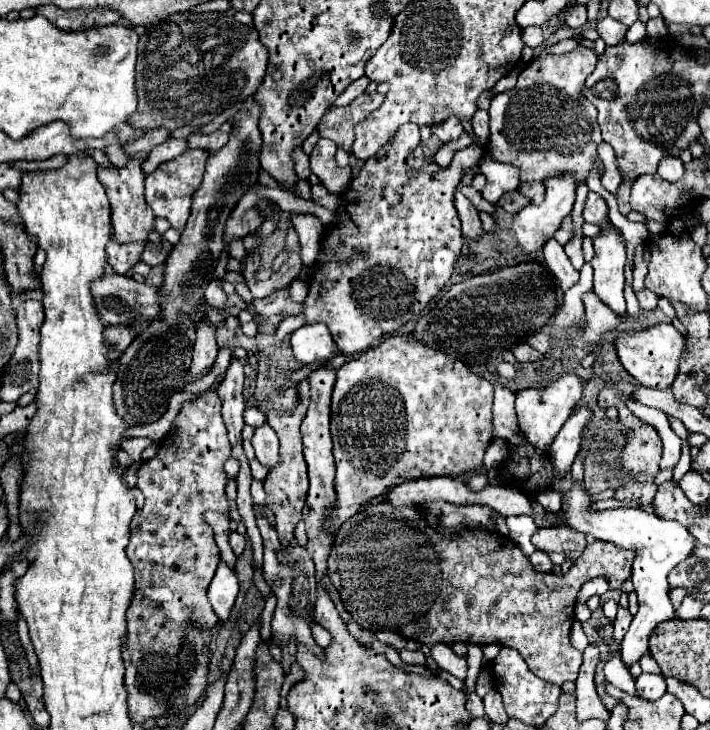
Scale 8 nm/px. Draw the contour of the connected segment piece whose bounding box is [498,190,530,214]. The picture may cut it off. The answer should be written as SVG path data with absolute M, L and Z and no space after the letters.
M518 190L508 192L506 196L502 196L502 200L498 200L498 204L502 204L502 208L510 214L516 214L518 210L522 210L524 206L528 206L528 198L524 198L524 194L520 194Z

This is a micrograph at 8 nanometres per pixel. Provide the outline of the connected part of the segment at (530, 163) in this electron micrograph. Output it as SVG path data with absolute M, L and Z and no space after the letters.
M584 46L568 54L550 54L534 58L518 76L518 82L512 90L496 94L490 104L490 142L486 152L500 160L520 168L522 182L544 180L558 174L572 174L576 182L584 182L592 170L592 166L600 160L596 148L602 142L600 126L596 122L596 108L588 98L584 98L584 82L590 72L596 68L596 52Z

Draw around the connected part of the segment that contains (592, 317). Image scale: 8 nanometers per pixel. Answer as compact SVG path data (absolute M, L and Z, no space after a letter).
M586 292L582 296L584 308L586 308L586 328L582 334L582 340L586 346L600 346L606 332L622 332L626 330L626 324L622 324L622 318L614 314L608 306L604 306L592 292Z

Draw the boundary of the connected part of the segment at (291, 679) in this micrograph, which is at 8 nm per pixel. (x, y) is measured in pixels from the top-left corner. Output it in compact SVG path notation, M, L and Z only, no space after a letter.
M294 664L294 666L292 666L292 670L290 670L290 674L286 676L286 680L284 680L280 691L279 706L281 709L287 710L288 692L290 691L290 688L292 688L296 682L300 682L300 680L302 680L302 670L300 670L300 666L298 666L298 664Z

